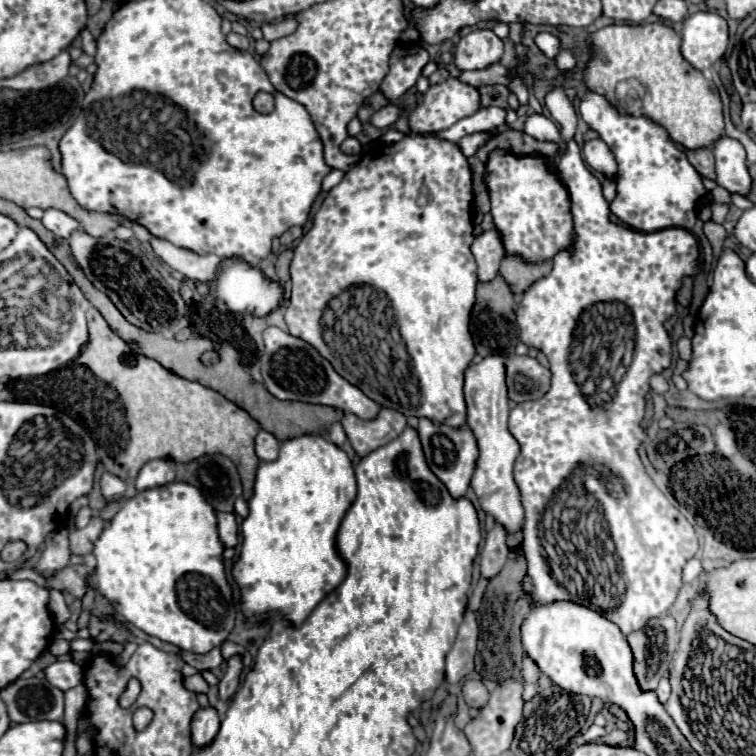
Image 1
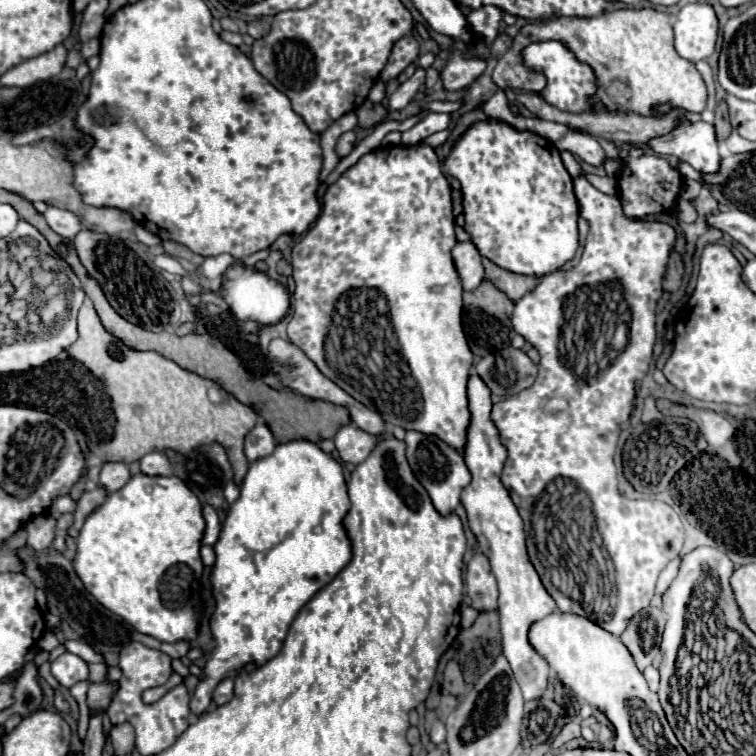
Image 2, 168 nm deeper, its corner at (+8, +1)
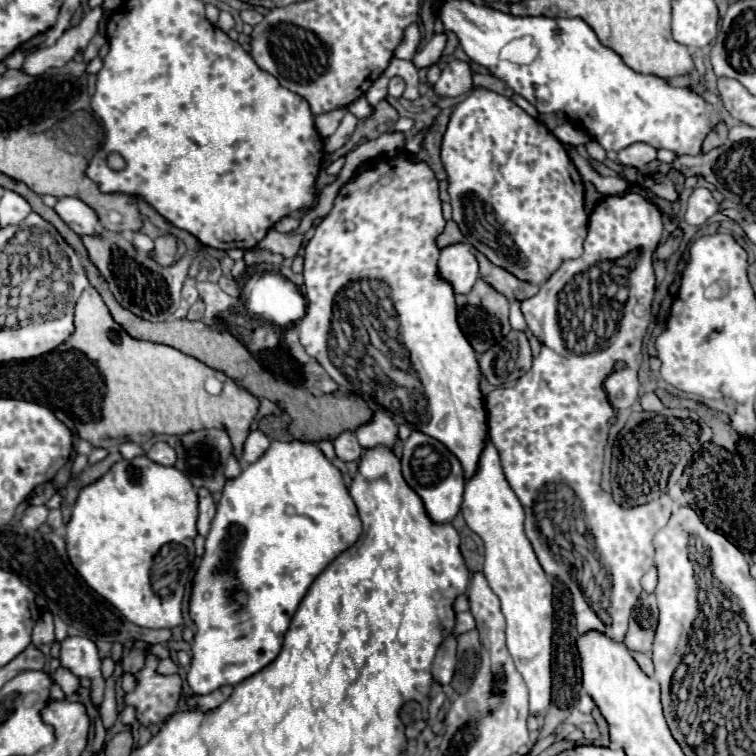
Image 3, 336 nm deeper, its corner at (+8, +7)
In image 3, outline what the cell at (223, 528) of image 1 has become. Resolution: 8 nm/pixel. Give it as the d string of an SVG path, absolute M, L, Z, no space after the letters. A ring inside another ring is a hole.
M200 488L198 490L198 534L200 536L206 536L208 534L208 528L210 528L210 522L216 514L216 506L214 506L214 500L210 496L210 492L206 488Z

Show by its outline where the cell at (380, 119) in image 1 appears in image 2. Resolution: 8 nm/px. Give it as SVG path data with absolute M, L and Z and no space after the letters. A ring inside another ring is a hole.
M416 68L416 72L404 82L398 86L398 90L390 96L390 110L402 110L404 106L410 104L410 100L414 98L414 94L418 92L418 88L424 84L424 78L426 78L426 70L424 68Z

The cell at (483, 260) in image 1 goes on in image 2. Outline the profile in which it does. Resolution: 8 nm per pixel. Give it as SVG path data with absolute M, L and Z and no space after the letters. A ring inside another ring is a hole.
M470 240L458 242L452 248L452 260L454 260L456 272L460 276L462 288L466 292L478 288L478 284L484 280L484 268L482 268L482 256L476 250L476 246Z

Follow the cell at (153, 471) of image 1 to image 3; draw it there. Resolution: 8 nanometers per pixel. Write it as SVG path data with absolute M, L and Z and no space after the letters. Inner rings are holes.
M156 442L148 452L146 456L156 462L156 464L162 464L162 466L174 466L176 462L176 452L172 452L172 448L166 444L166 442Z

